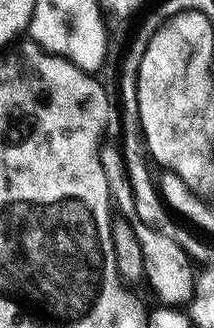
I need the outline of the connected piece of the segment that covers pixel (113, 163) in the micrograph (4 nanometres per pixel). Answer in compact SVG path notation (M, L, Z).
M109 143L102 144L101 162L103 163L103 171L107 175L109 196L115 202L116 208L118 205L121 208L118 210L129 218L131 231L135 231L135 235L139 239L139 248L143 251L144 280L146 282L149 281L154 295L159 299L157 301L162 306L188 306L193 299L195 284L195 265L193 261L190 260L190 257L179 243L175 243L172 239L167 239L167 236L162 235L160 231L151 230L146 224L141 223L139 218L135 217L135 199L132 195L132 187L129 185L129 177L126 173L125 158L122 156L122 150L116 144L115 146L109 145Z

